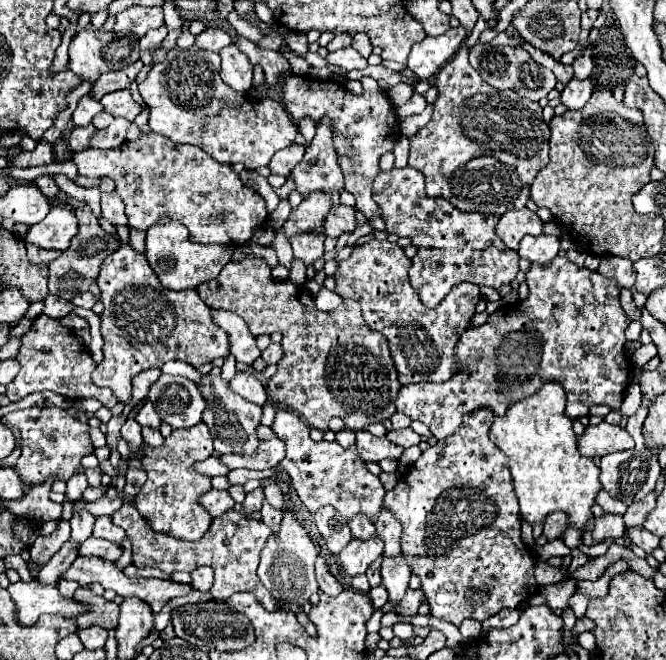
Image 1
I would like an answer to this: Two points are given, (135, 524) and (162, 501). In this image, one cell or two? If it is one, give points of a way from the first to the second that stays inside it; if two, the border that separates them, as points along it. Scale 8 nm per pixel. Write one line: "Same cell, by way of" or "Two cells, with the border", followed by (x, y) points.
Two cells, with the border (132, 499), (138, 512), (144, 517), (150, 528), (170, 536), (175, 536), (180, 540), (190, 542), (201, 540), (210, 529), (213, 517)

